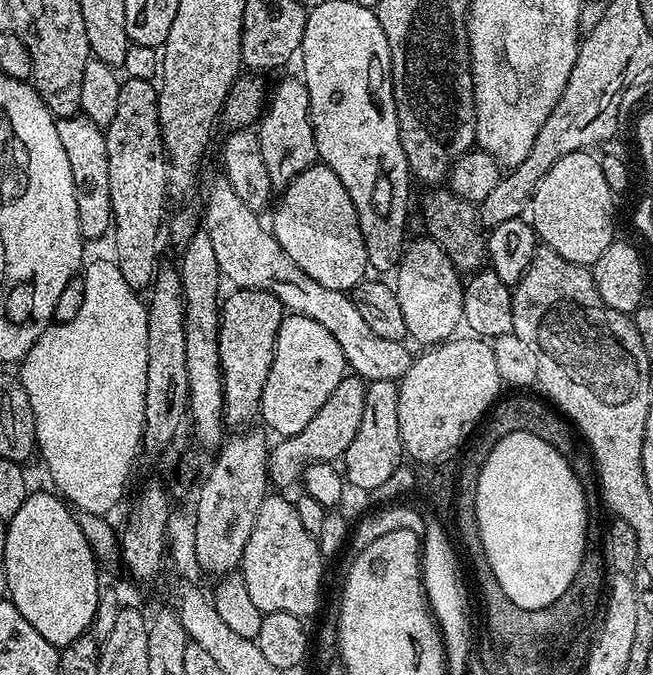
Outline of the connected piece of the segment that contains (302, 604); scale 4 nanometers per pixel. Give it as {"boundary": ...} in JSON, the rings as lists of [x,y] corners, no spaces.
{"boundary":[[[269,494],[265,496],[262,502],[262,510],[258,510],[258,522],[254,522],[254,530],[250,530],[250,542],[246,542],[246,550],[242,554],[240,559],[240,567],[238,569],[239,575],[244,577],[246,582],[246,591],[250,594],[250,599],[254,602],[254,606],[258,606],[258,610],[262,613],[265,612],[281,612],[282,614],[294,614],[301,618],[309,618],[316,612],[316,607],[320,604],[320,583],[324,580],[324,565],[326,560],[320,554],[319,546],[317,544],[317,537],[311,536],[306,530],[306,526],[302,526],[302,521],[298,518],[298,510],[296,509],[295,503],[291,499],[287,500],[287,495]]]}

